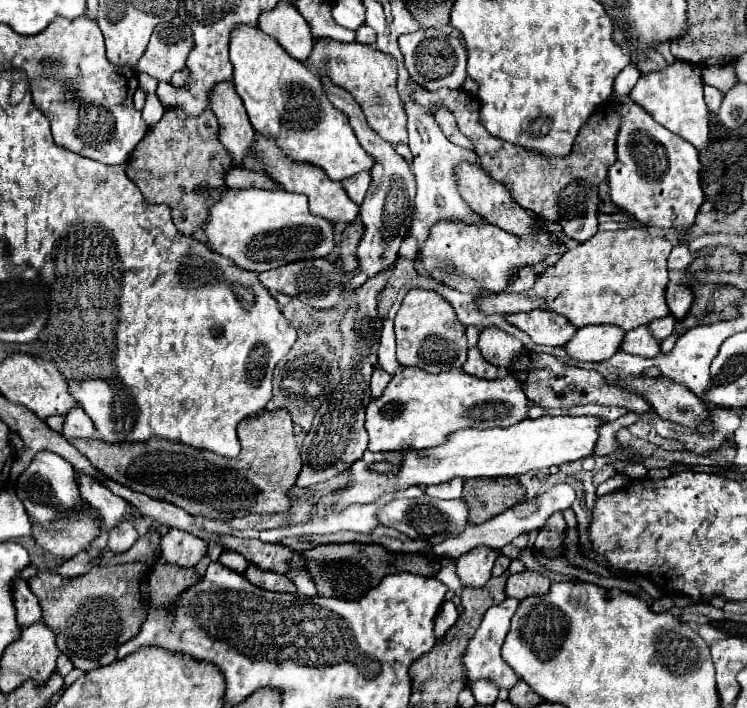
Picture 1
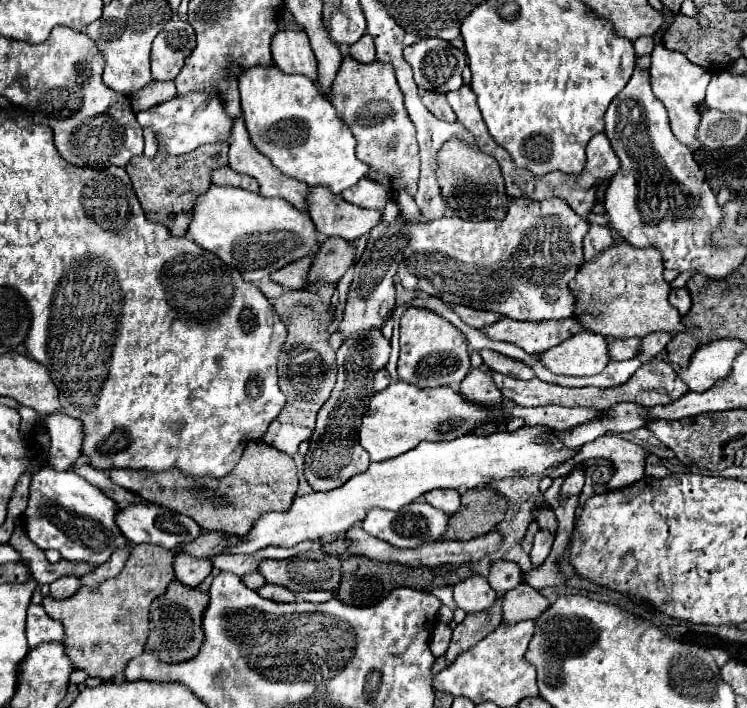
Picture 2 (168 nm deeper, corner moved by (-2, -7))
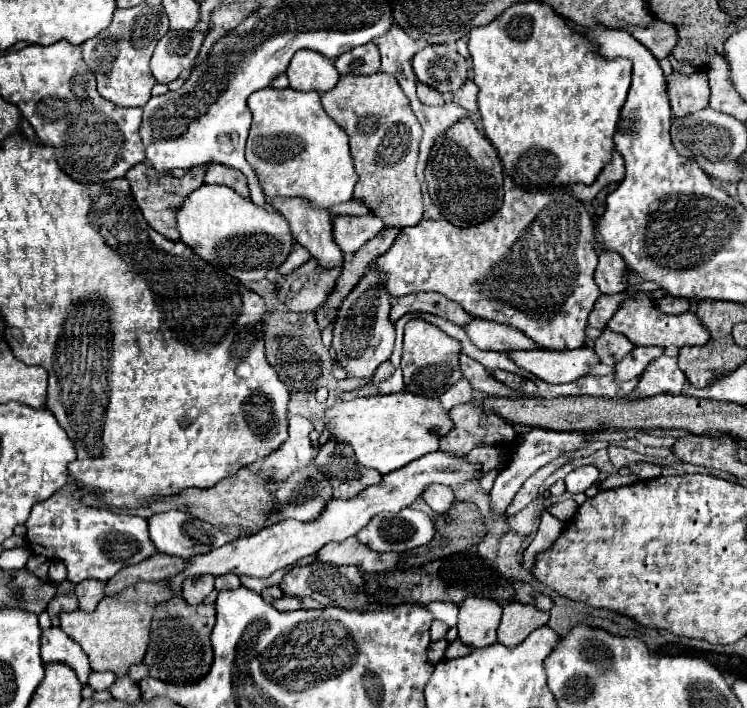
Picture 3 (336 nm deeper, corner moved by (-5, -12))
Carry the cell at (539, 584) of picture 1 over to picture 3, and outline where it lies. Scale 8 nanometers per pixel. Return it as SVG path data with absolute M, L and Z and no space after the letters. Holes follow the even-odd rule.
M509 602L503 608L501 626L497 628L499 642L505 646L515 646L523 642L535 628L545 626L549 622L549 612L537 610L533 604Z

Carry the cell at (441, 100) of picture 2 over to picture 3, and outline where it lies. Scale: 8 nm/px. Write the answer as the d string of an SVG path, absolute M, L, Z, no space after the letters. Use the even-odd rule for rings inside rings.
M417 84L417 96L423 104L431 104L431 106L443 106L445 104L443 94L435 92L433 88L427 88L425 84Z

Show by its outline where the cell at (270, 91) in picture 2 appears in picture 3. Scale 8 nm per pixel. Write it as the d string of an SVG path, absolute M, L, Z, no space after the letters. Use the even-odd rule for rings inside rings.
M267 86L259 92L253 92L247 104L253 114L253 124L247 138L247 162L259 176L259 184L265 196L269 198L301 196L325 210L353 198L353 188L359 176L353 168L353 158L349 152L349 136L339 124L335 124L335 120L331 120L323 112L319 92L301 92L293 88L279 90Z

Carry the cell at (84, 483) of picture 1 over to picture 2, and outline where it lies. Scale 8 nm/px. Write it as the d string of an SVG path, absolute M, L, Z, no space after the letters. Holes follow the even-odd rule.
M138 503L138 505L128 505L120 509L120 515L116 519L120 531L128 537L130 543L150 543L150 545L160 545L164 549L174 549L178 545L192 543L192 539L202 535L202 527L192 521L186 515L180 515L176 511L164 509L156 503Z

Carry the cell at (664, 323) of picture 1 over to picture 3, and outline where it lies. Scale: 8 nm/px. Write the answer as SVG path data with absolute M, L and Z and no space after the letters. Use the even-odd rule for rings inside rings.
M635 346L631 350L631 354L627 354L617 366L615 366L615 376L619 376L619 380L631 380L643 374L643 370L657 360L659 356L663 356L663 348L659 346Z

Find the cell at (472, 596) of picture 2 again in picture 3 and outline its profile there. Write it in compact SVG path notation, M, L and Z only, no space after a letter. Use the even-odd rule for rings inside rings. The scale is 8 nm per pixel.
M469 596L459 604L459 640L473 648L483 648L497 642L497 626L501 622L501 606L483 596Z

